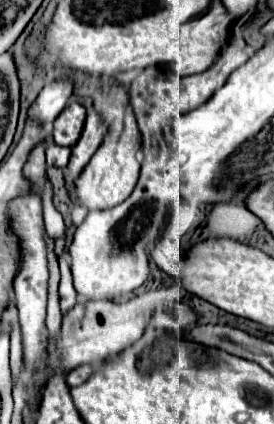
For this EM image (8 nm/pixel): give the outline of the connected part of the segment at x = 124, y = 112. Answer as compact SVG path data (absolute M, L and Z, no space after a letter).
M110 86L102 98L96 100L102 110L106 110L106 118L110 118L110 134L106 134L106 142L96 150L92 160L86 164L82 174L76 178L72 188L72 202L86 210L106 210L128 198L138 182L140 164L136 160L138 154L138 124L134 112L130 110L130 102L126 98L126 88Z

